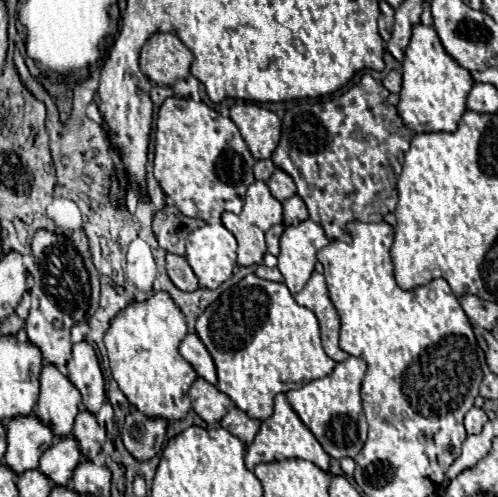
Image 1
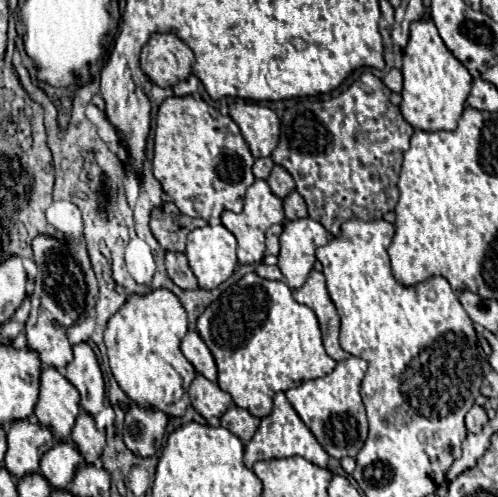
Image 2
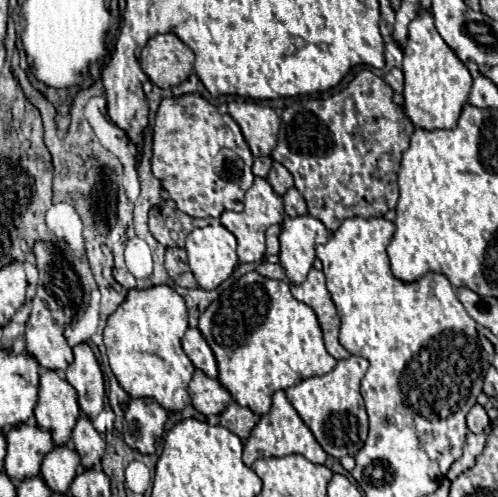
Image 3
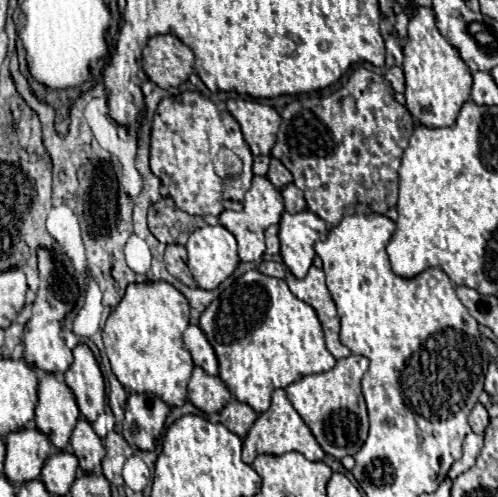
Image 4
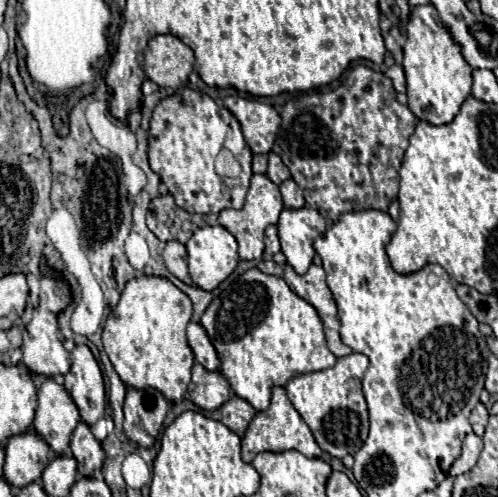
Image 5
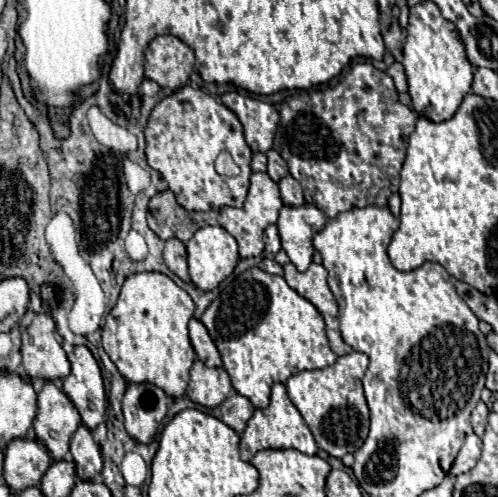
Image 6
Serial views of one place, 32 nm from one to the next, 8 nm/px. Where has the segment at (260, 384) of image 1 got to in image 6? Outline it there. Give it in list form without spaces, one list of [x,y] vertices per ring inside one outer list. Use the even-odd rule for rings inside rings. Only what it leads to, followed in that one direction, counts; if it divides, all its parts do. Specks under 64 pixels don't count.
[[[258,266],[236,276],[206,308],[202,322],[222,354],[232,386],[256,408],[268,406],[274,382],[286,382],[302,370],[326,368],[338,358],[328,344],[318,308],[292,290],[282,276],[268,274]]]

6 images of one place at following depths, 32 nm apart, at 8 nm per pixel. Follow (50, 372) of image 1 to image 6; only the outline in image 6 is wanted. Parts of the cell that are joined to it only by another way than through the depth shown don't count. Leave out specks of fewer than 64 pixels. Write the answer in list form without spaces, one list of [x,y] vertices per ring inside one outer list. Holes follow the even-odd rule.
[[[44,382],[38,388],[38,414],[34,420],[36,440],[44,444],[52,460],[68,458],[68,444],[76,428],[82,424],[78,410],[68,396],[54,386]]]

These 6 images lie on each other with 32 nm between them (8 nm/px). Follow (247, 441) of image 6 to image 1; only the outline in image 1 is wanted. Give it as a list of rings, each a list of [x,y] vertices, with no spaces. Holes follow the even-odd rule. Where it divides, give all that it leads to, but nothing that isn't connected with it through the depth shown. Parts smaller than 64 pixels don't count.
[[[278,394],[274,398],[274,414],[260,424],[260,430],[250,446],[246,446],[246,468],[254,470],[260,462],[272,462],[272,460],[286,460],[286,458],[304,458],[312,464],[316,464],[322,470],[328,470],[330,456],[324,452],[320,442],[314,438],[314,434],[304,426],[304,422],[298,418],[298,414],[292,410],[284,394]]]

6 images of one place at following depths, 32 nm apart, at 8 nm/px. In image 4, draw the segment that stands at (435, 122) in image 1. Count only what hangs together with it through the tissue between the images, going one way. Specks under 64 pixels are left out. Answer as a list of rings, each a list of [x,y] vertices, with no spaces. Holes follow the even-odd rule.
[[[416,6],[408,24],[408,42],[404,44],[404,76],[406,76],[406,108],[412,116],[430,128],[452,126],[462,104],[470,98],[472,74],[460,60],[460,54],[436,28],[432,8]]]

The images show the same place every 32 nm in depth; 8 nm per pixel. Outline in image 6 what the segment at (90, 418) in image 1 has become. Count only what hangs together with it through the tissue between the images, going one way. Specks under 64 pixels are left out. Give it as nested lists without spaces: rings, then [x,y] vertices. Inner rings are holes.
[[[80,426],[70,442],[70,452],[76,464],[76,474],[80,480],[94,480],[102,470],[100,446],[94,442],[92,432],[86,426]]]

